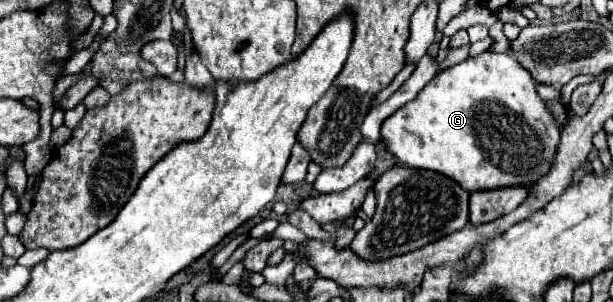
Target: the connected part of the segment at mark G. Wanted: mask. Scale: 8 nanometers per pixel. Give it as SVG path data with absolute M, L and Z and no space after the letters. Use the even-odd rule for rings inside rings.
M485 51L439 71L413 101L399 107L381 125L387 151L403 165L443 173L467 191L499 189L511 185L533 185L549 171L549 163L559 143L559 125L551 117L545 101L535 91L535 79L511 55Z

